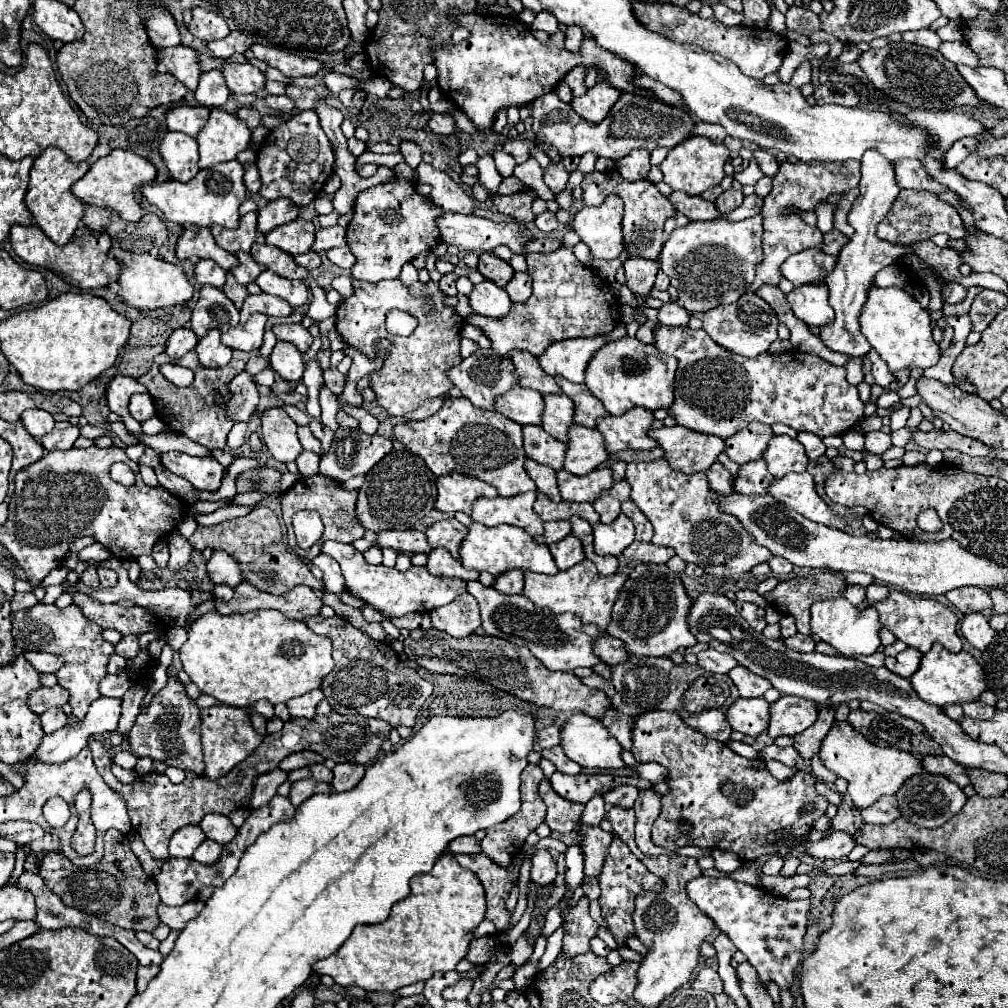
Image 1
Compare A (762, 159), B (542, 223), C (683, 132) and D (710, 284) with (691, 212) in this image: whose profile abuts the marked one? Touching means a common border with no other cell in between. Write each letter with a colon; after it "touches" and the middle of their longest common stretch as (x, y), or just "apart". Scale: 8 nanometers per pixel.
A: apart
B: apart
C: apart
D: touches (706, 220)

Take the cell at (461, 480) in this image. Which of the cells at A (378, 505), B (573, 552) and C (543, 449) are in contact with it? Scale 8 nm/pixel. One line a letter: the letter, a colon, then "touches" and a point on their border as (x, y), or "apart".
A: touches (437, 492)
B: apart
C: apart

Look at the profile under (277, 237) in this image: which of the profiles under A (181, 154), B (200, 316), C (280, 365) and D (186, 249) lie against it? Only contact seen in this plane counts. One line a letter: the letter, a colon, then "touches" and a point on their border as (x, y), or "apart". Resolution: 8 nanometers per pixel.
A: apart
B: apart
C: apart
D: apart

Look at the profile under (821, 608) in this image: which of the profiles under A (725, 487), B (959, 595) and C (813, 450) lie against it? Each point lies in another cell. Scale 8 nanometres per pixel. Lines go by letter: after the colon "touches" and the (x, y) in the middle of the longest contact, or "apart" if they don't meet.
A: apart
B: apart
C: apart

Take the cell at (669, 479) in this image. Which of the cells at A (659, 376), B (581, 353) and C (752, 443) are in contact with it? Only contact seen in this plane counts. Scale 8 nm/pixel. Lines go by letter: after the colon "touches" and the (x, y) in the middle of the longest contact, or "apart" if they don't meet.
A: apart
B: apart
C: apart

